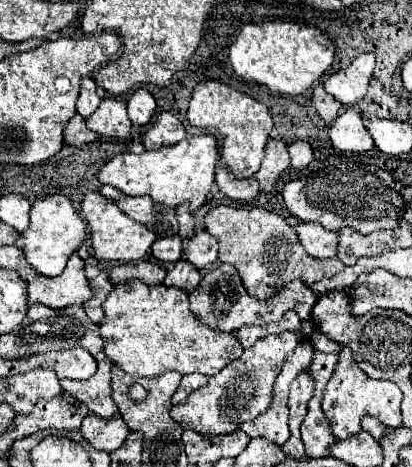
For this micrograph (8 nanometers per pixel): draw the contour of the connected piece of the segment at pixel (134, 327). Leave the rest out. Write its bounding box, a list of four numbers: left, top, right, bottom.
[99,279,243,377]

